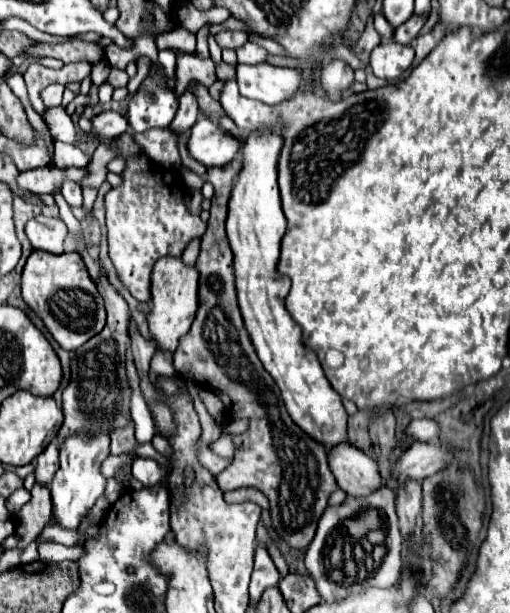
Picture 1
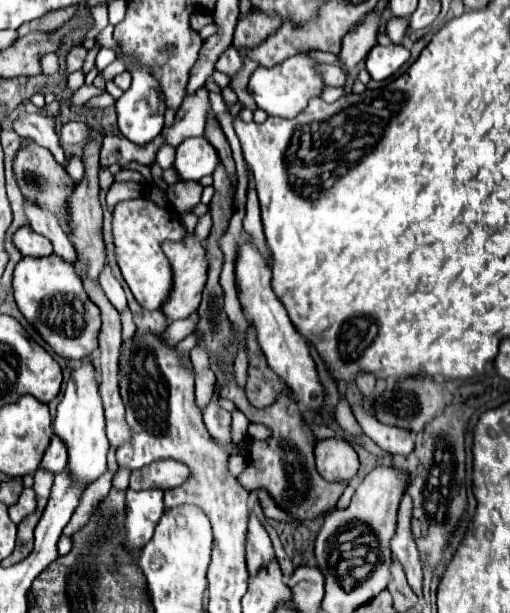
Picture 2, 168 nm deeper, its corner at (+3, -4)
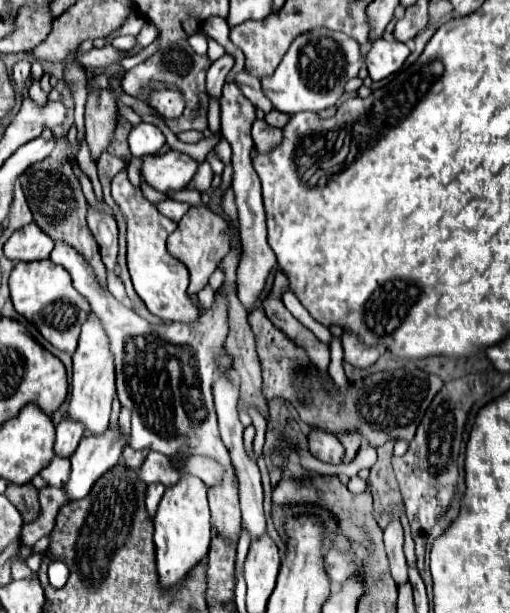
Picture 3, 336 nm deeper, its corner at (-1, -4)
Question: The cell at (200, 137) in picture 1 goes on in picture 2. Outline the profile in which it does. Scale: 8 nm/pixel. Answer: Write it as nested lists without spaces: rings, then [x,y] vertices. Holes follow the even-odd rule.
[[[205,137],[185,139],[177,147],[173,169],[183,181],[199,181],[205,175],[211,175],[219,163],[217,151]]]

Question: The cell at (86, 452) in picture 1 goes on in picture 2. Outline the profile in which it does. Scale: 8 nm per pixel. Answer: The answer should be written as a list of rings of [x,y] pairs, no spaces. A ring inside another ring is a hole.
[[[83,357],[81,365],[71,369],[71,379],[67,381],[65,395],[61,403],[57,405],[55,415],[55,433],[65,441],[69,449],[69,471],[71,479],[89,485],[97,477],[101,477],[107,471],[107,449],[109,441],[105,435],[105,417],[103,417],[103,403],[99,395],[99,383],[97,383],[97,369],[93,363],[93,357]]]

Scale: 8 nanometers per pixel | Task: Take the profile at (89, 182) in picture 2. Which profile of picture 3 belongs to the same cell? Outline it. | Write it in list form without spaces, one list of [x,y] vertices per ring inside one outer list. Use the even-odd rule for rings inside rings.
[[[109,89],[101,93],[89,93],[85,109],[85,129],[93,161],[97,161],[99,155],[107,149],[117,125],[117,115],[117,101]]]

